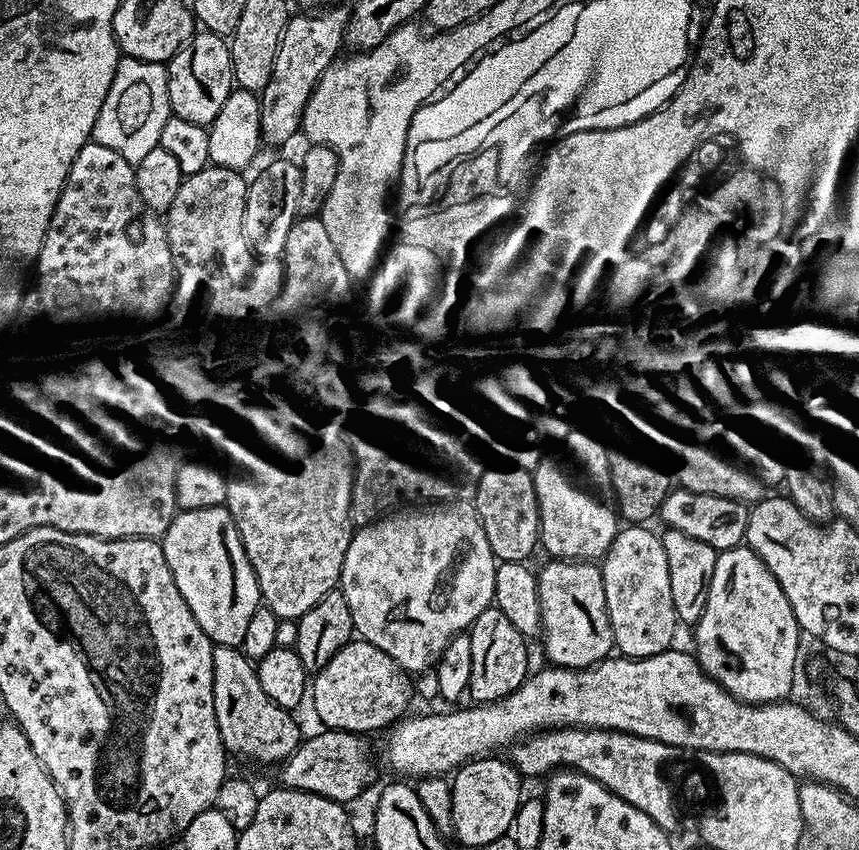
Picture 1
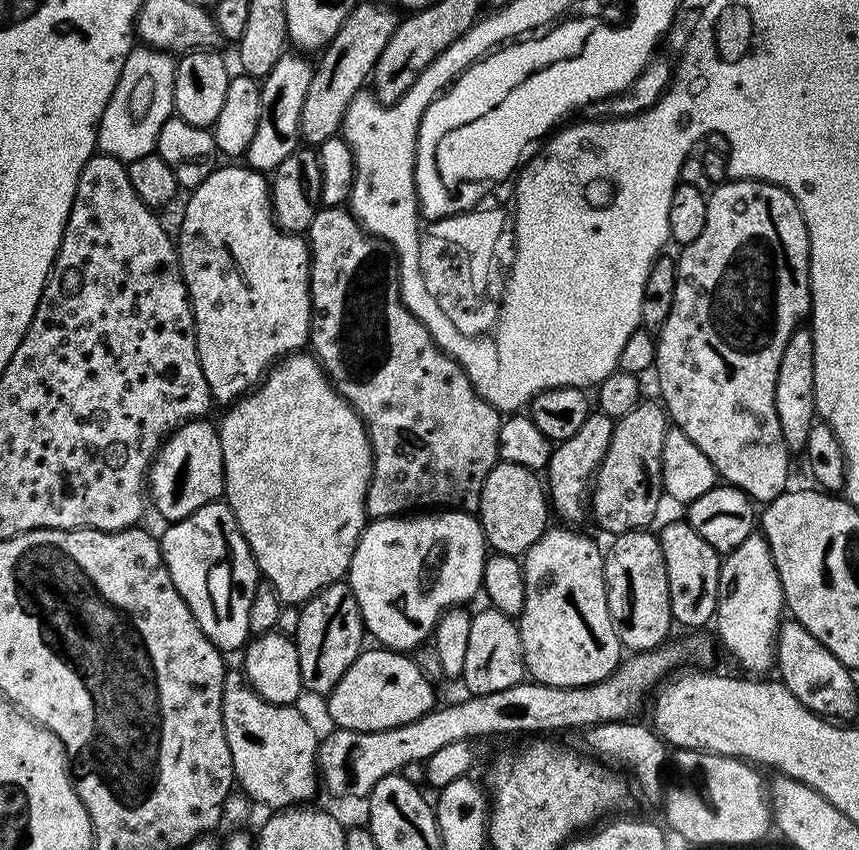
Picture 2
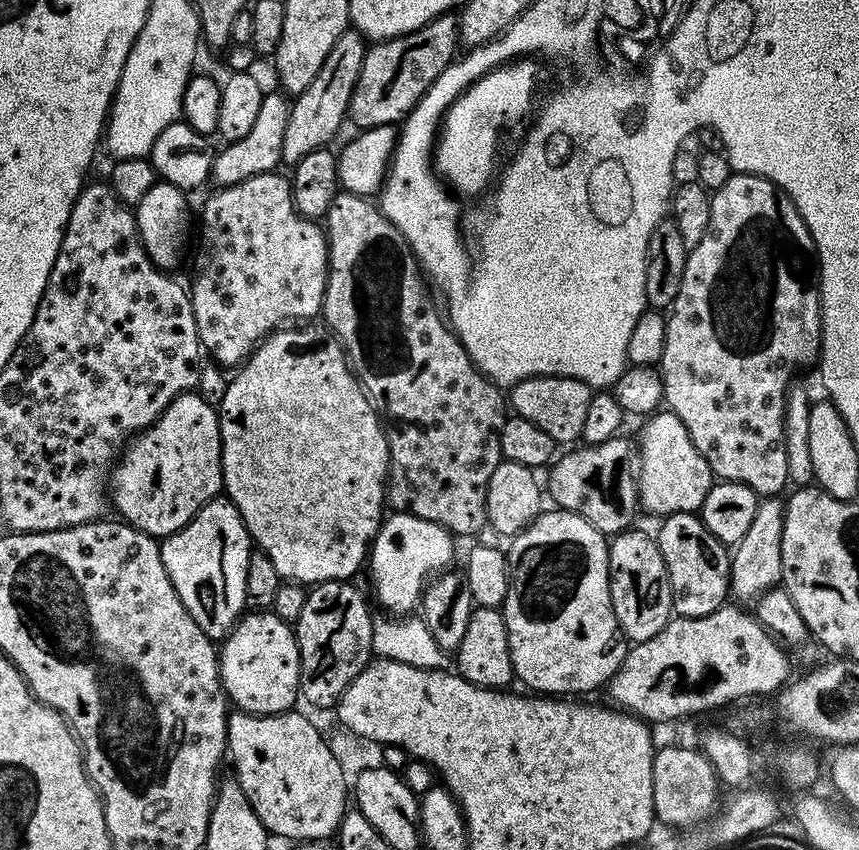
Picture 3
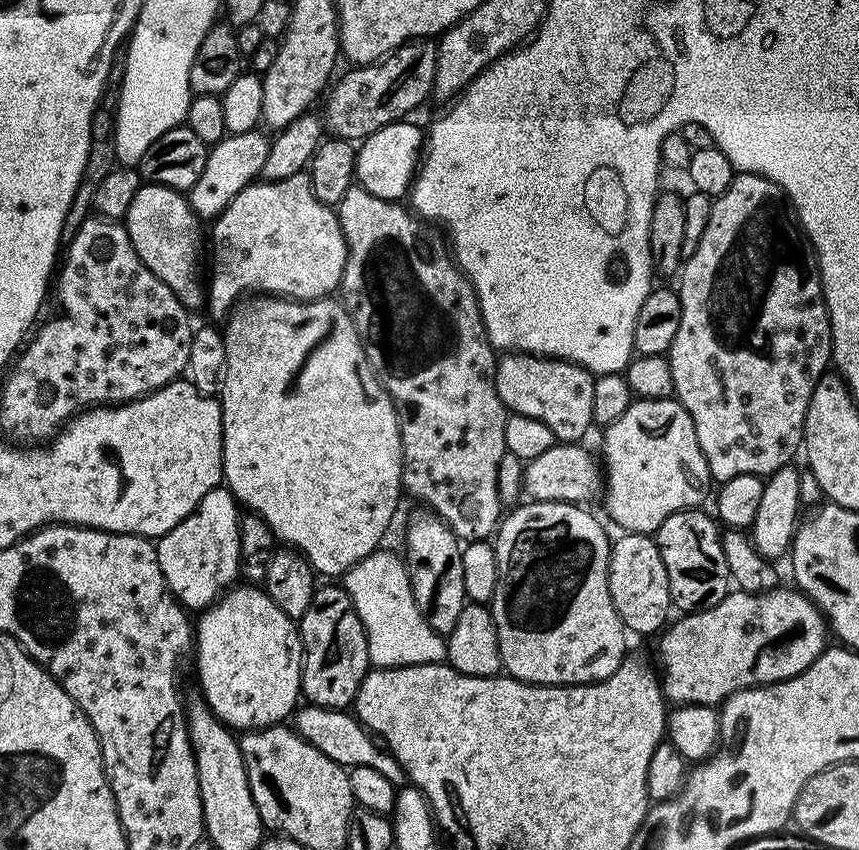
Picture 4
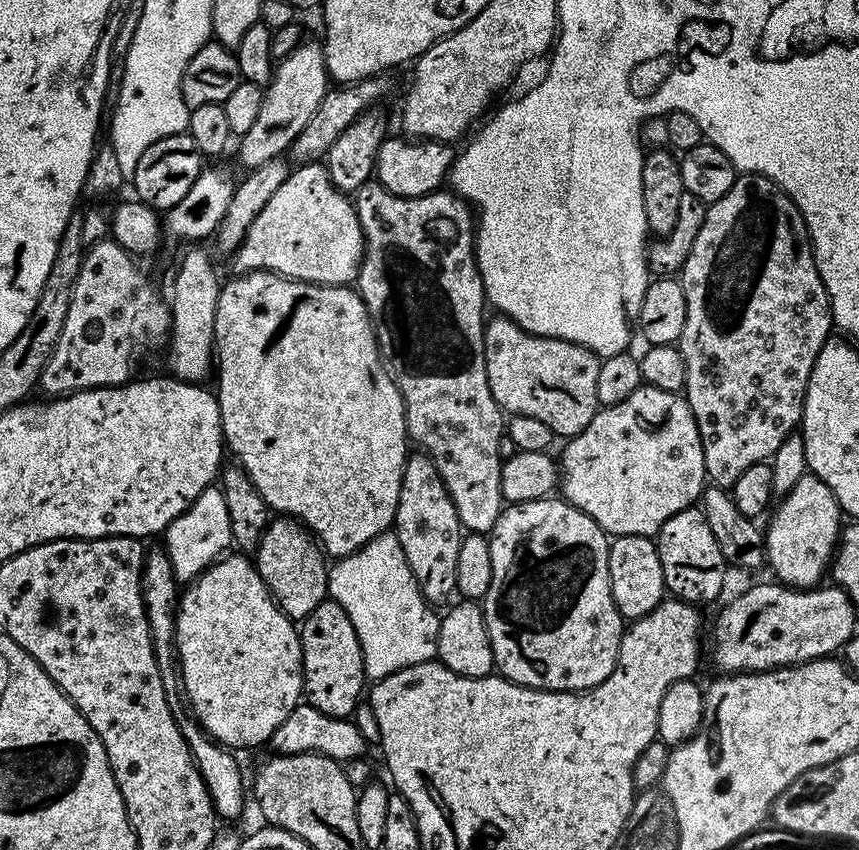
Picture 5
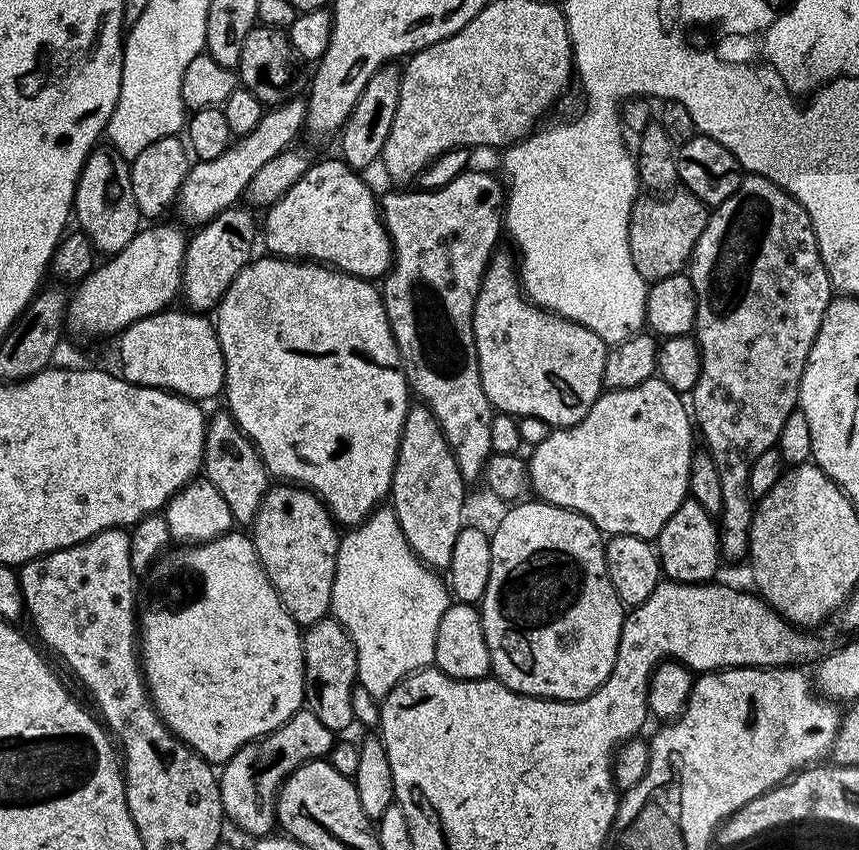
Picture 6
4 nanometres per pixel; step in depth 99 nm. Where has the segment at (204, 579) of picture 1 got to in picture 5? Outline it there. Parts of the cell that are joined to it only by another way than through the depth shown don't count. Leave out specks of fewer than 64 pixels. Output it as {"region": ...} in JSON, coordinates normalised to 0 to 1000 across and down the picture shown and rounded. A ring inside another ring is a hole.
{"region":[[[248,572],[235,576],[231,586],[189,627],[189,644],[198,652],[206,684],[222,685],[235,676],[271,644],[268,628],[268,604],[263,601],[261,575]]]}

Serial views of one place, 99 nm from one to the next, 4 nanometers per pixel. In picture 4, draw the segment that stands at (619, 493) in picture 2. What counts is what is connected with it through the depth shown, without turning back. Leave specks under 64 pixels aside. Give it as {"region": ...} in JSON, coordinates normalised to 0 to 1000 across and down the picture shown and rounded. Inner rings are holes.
{"region":[[[650,520],[627,539],[610,546],[609,582],[616,589],[654,591],[655,593],[688,594],[688,588],[700,582],[705,568],[701,546],[680,528],[675,520]]]}

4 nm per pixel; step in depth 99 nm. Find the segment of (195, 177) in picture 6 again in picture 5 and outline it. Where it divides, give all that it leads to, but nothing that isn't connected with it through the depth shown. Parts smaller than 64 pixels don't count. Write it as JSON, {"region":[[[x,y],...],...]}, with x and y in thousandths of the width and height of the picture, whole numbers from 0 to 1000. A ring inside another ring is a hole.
{"region":[[[350,49],[336,66],[320,76],[317,92],[307,104],[305,126],[299,141],[289,156],[278,161],[279,193],[284,200],[305,195],[305,191],[329,185],[339,175],[342,162],[352,158],[356,144],[366,139],[366,129],[384,106],[382,79],[377,72],[377,59],[371,51]]]}

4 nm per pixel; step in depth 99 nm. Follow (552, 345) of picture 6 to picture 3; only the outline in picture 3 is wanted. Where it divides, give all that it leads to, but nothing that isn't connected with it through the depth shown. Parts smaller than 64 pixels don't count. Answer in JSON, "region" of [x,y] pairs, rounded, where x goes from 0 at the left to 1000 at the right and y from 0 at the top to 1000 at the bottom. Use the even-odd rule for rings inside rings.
{"region":[[[618,442],[616,447],[595,453],[594,480],[600,488],[614,492],[622,496],[622,501],[636,506],[636,511],[640,511],[648,524],[666,525],[678,514],[678,501],[682,498],[689,464],[690,458],[682,449],[662,442]]]}

